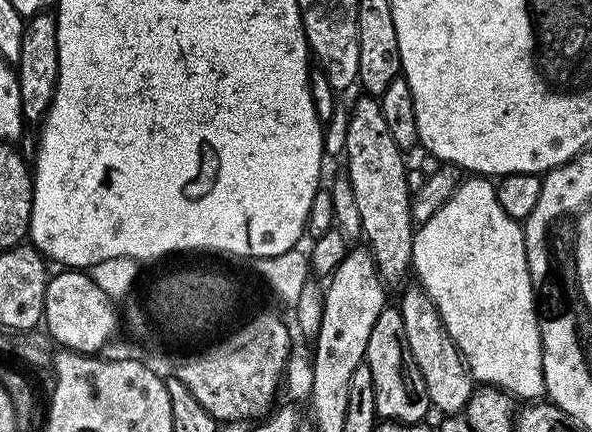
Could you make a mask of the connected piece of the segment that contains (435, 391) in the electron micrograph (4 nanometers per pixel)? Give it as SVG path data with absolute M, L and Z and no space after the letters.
M412 285L404 292L399 303L408 350L415 358L416 366L423 376L432 407L439 408L440 413L446 415L455 414L466 406L467 400L472 396L475 380L451 340L450 334L446 332L433 302L426 296L420 285Z

